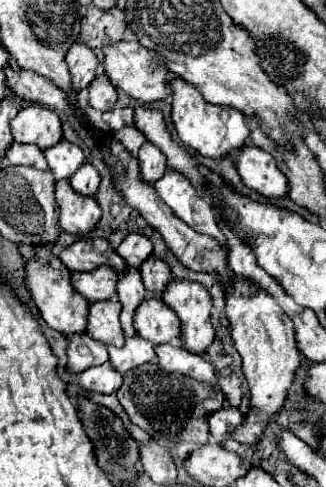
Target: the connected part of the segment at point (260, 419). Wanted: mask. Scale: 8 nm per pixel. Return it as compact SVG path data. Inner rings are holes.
M234 275L230 283L220 285L226 295L224 303L226 317L230 321L230 335L236 351L242 357L242 371L248 379L252 407L256 409L256 413L242 423L242 427L232 435L232 439L238 443L254 445L262 437L262 431L268 425L270 415L276 413L286 399L286 391L294 381L294 371L300 365L300 351L296 349L292 321L288 319L288 315L284 315L284 311L280 311L272 295L256 287L252 279L244 279L240 275Z

